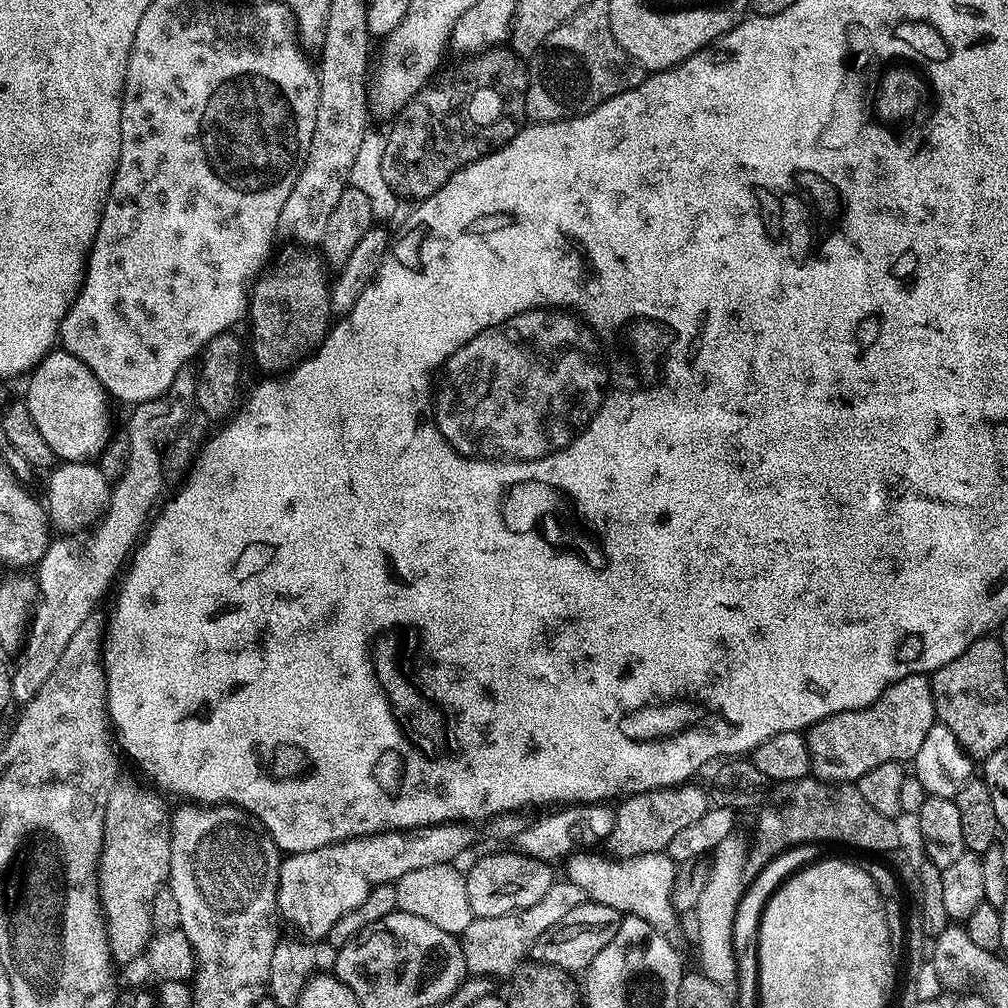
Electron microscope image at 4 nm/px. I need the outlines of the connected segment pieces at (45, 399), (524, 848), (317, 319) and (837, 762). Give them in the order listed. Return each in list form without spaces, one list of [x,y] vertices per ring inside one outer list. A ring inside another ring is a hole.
[[[53,350],[32,369],[28,380],[26,399],[30,414],[34,417],[34,426],[38,426],[38,434],[50,446],[57,461],[71,462],[74,460],[91,461],[99,457],[101,450],[106,446],[110,435],[108,428],[108,404],[110,397],[98,382],[98,378],[78,358],[63,350]]]
[[[607,803],[599,804],[569,804],[559,810],[552,810],[549,816],[541,820],[525,823],[521,832],[515,833],[515,851],[522,856],[529,856],[535,860],[549,862],[563,861],[573,852],[592,850],[607,841],[610,830],[614,826],[615,811]],[[609,808],[609,809],[608,809]]]
[[[292,242],[296,244],[284,244],[275,249],[274,255],[269,259],[266,267],[261,271],[260,275],[256,277],[251,289],[250,289],[250,299],[248,302],[248,311],[246,313],[246,324],[252,327],[252,344],[250,340],[250,356],[256,359],[256,364],[258,367],[264,371],[264,374],[284,374],[289,370],[296,367],[305,356],[313,353],[319,348],[320,344],[323,342],[325,336],[328,335],[330,331],[330,323],[333,321],[334,313],[332,311],[332,285],[330,283],[330,272],[328,276],[328,270],[330,270],[329,265],[323,255],[315,247],[305,246],[300,242]]]
[[[924,674],[907,676],[889,684],[869,708],[839,712],[807,729],[806,739],[812,754],[812,772],[819,779],[829,782],[855,782],[862,778],[862,774],[866,774],[866,770],[874,770],[874,766],[882,766],[882,762],[915,761],[918,750],[922,750],[922,742],[926,739],[926,734],[930,734],[935,723],[937,723],[936,702],[932,693],[931,679]]]

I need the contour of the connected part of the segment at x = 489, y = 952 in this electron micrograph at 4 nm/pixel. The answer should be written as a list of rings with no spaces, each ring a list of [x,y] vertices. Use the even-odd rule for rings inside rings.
[[[564,878],[562,882],[554,882],[550,890],[541,901],[536,902],[534,906],[528,906],[526,910],[518,910],[510,914],[502,914],[498,918],[486,918],[477,916],[466,926],[462,934],[462,943],[464,945],[464,966],[473,976],[486,976],[497,978],[496,976],[507,977],[515,973],[520,967],[522,961],[531,953],[532,943],[550,926],[562,922],[574,906],[582,906],[586,903],[586,895],[582,886],[574,886],[571,880]]]

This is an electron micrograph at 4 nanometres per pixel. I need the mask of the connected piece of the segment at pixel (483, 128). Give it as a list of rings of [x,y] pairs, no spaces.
[[[489,50],[479,53],[473,64],[464,68],[461,76],[453,78],[441,88],[428,88],[420,97],[409,99],[403,105],[400,117],[392,124],[392,133],[387,133],[382,154],[382,174],[397,197],[413,196],[413,201],[425,200],[449,180],[460,168],[489,156],[495,148],[508,144],[520,129],[525,127],[526,90],[528,74],[525,65],[511,51]]]

